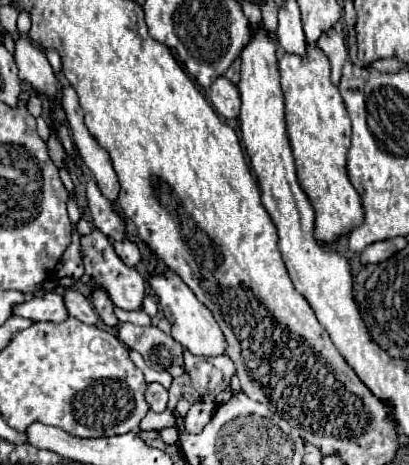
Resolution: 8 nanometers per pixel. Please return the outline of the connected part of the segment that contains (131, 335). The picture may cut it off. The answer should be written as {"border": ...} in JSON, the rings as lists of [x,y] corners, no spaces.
{"border":[[[122,324],[118,330],[118,338],[132,350],[138,350],[144,356],[144,362],[162,372],[170,372],[174,378],[184,374],[184,348],[168,334],[164,334],[156,326],[134,326]]]}

